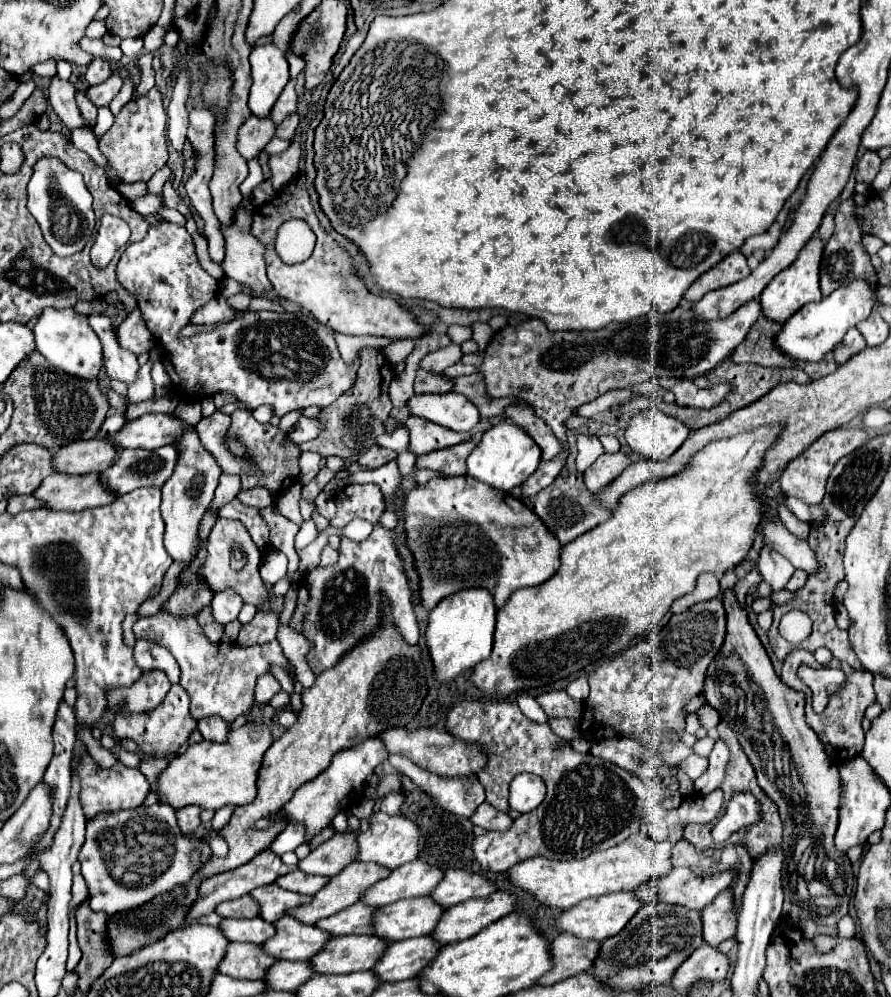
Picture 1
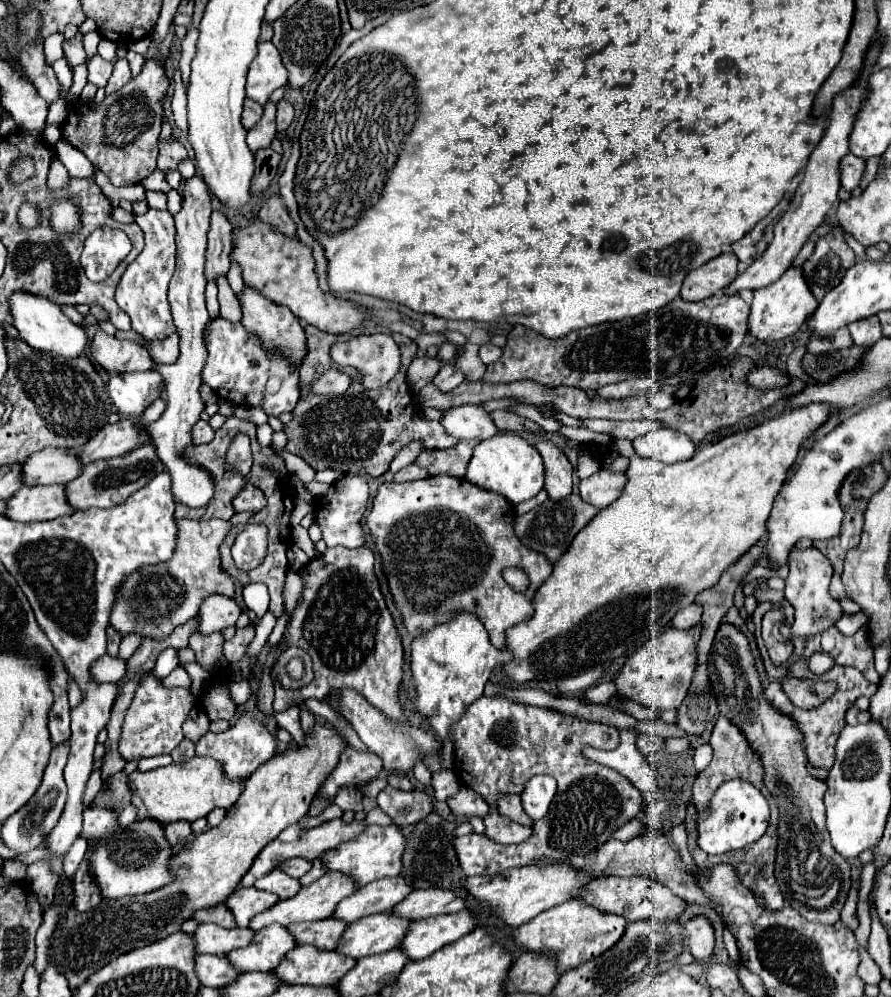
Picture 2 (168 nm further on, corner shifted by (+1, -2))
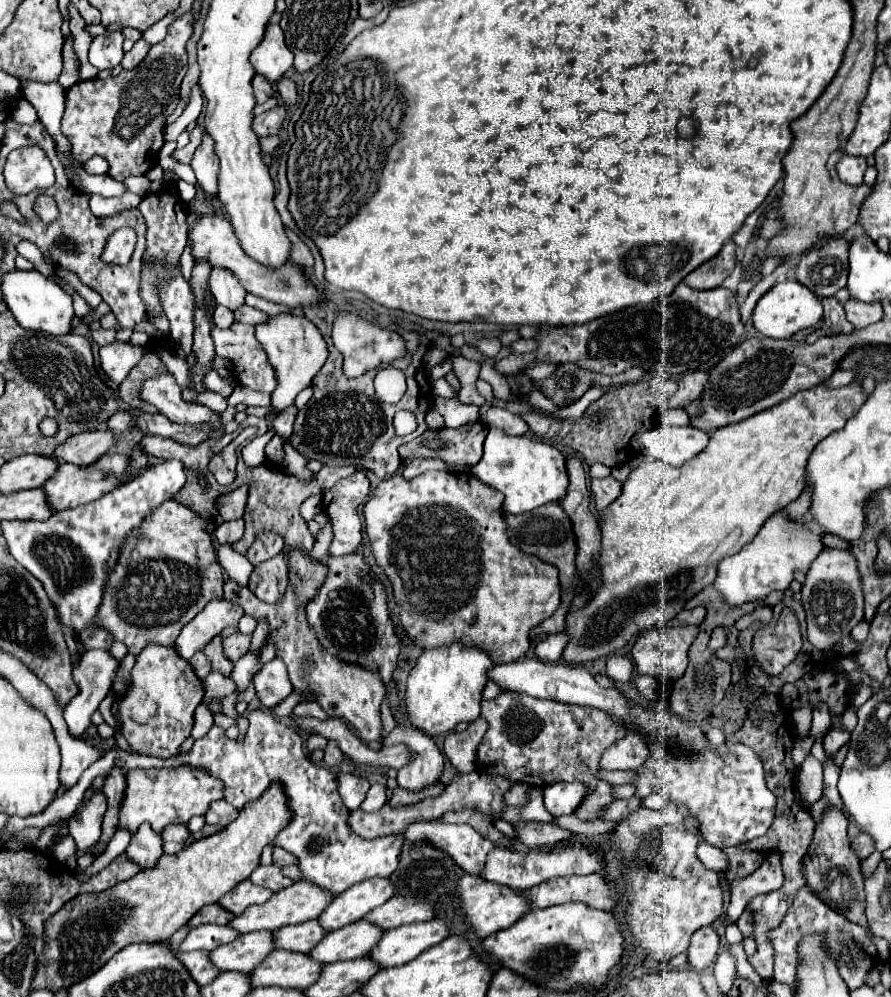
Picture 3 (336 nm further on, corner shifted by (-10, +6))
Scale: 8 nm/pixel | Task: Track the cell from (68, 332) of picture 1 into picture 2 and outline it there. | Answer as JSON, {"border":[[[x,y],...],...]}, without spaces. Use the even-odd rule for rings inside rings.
{"border":[[[14,291],[8,299],[10,303],[10,315],[12,315],[12,325],[18,329],[20,339],[26,341],[30,347],[56,353],[62,357],[78,357],[86,351],[88,347],[88,335],[86,331],[72,323],[56,303],[50,303],[48,299],[42,299],[42,295],[26,293],[26,291]]]}

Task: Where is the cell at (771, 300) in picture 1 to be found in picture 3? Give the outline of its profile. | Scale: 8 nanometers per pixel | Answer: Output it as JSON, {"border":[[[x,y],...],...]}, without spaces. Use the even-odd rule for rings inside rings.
{"border":[[[785,279],[781,283],[775,283],[759,301],[757,307],[753,309],[753,325],[755,329],[771,339],[789,339],[793,333],[799,329],[807,329],[815,325],[823,317],[823,305],[813,291],[809,291],[805,285],[797,283],[797,279]]]}

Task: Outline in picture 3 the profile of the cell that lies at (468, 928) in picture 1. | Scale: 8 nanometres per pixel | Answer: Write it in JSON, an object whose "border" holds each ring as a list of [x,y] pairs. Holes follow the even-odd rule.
{"border":[[[443,919],[401,925],[385,931],[381,943],[369,953],[381,967],[397,967],[409,963],[429,947],[449,937],[449,925]]]}

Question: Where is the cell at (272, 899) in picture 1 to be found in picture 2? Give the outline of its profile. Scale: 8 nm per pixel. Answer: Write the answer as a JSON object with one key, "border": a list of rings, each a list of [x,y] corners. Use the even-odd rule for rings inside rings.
{"border":[[[240,887],[238,891],[234,891],[224,905],[234,911],[234,919],[238,927],[248,927],[250,919],[256,913],[262,913],[266,909],[270,909],[274,903],[278,903],[278,895],[274,893],[266,893],[266,891],[258,891],[254,887]]]}

